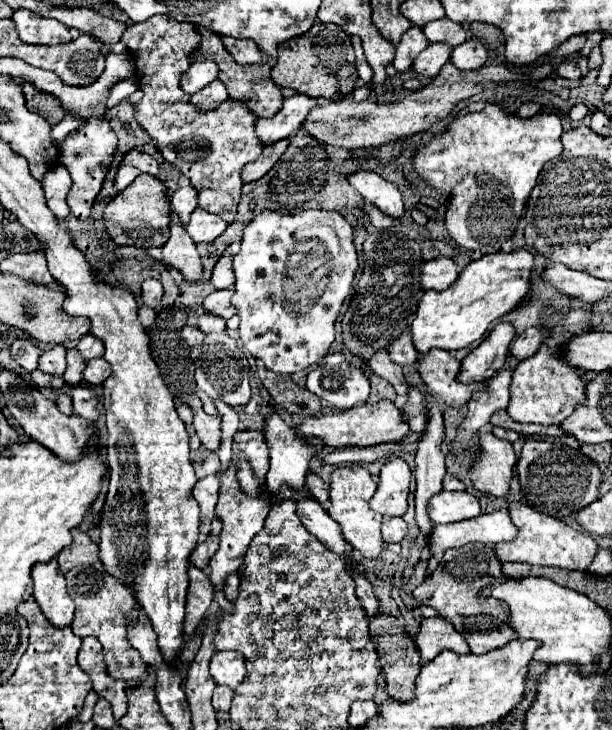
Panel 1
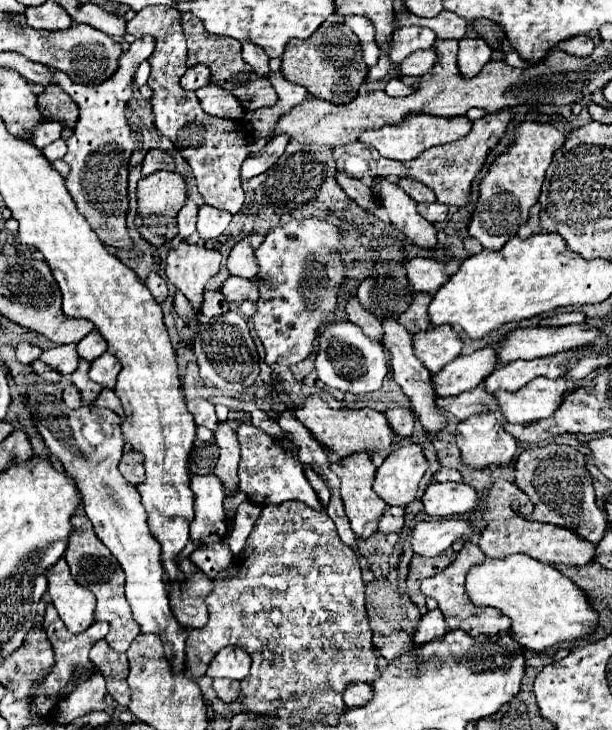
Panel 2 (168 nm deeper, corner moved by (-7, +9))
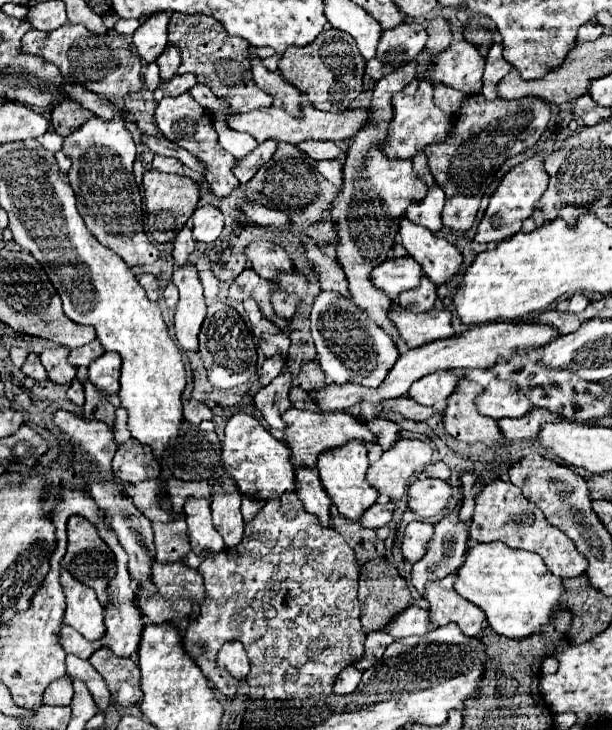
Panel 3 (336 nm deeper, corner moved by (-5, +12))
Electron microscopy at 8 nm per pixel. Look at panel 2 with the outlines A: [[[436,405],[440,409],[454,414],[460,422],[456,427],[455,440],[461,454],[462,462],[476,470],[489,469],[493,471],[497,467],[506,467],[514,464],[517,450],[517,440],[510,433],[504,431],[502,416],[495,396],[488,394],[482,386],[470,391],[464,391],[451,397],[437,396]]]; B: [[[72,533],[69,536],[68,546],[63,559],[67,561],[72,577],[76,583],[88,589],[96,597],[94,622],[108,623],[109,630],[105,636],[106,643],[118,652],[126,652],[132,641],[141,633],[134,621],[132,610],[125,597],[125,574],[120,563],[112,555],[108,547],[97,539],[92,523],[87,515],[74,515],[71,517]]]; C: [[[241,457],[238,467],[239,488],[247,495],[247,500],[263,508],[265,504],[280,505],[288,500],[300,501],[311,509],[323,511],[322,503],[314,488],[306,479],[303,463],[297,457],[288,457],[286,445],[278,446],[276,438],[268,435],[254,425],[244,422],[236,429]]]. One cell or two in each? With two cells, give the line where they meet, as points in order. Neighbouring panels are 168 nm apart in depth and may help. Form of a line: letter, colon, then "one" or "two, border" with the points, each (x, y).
A: two, border (498, 413), (496, 411), (483, 411), (471, 414), (460, 421)
B: one
C: one

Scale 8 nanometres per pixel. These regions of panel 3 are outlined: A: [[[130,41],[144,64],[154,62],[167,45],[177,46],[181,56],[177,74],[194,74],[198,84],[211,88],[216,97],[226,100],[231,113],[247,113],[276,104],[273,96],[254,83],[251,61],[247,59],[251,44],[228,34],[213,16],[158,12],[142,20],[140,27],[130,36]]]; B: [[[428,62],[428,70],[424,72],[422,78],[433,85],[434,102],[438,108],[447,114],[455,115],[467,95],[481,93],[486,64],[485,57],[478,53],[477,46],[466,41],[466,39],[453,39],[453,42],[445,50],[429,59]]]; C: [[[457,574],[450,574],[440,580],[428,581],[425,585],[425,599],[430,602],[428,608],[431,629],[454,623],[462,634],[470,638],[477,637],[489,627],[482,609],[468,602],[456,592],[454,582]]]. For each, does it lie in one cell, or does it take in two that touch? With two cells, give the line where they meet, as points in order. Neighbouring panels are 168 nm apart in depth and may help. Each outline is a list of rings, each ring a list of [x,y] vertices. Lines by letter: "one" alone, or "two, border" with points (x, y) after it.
A: two, border (171, 13), (166, 30), (168, 44)
B: two, border (432, 84), (443, 83), (462, 91), (466, 95)
C: one

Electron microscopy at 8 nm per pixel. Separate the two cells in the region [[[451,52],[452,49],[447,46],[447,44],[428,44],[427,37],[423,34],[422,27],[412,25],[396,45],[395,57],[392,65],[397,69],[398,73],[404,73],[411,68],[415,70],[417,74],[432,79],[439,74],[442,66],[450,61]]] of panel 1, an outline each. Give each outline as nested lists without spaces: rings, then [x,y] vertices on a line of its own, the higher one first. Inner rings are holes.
[[[412,25],[396,45],[393,67],[397,69],[398,73],[409,70],[413,60],[427,48],[427,45],[427,37],[423,34],[422,27]]]
[[[428,44],[413,60],[411,69],[426,78],[435,78],[442,66],[450,61],[451,52],[452,49],[447,44]]]

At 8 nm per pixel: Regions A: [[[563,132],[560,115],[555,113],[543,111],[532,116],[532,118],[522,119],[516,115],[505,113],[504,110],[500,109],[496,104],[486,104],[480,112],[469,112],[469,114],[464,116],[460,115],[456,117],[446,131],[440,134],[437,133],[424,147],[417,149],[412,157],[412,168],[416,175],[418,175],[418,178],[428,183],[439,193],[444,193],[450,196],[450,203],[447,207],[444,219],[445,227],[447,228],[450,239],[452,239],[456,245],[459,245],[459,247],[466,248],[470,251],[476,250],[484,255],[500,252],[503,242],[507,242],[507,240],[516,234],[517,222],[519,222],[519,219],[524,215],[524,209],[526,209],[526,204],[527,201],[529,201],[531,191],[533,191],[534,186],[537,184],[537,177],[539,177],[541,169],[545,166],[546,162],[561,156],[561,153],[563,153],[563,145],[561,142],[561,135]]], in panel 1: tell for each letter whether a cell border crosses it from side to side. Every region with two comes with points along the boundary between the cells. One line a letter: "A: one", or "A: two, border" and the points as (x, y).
A: one

